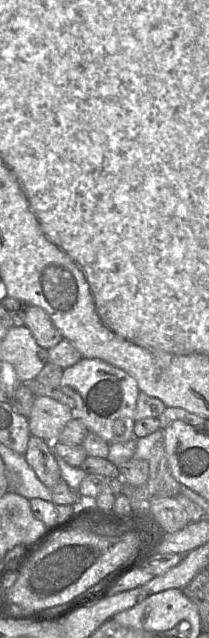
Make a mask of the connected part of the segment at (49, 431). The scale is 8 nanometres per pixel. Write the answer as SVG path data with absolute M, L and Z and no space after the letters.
M35 396L28 416L30 433L46 442L53 442L73 417L73 411L66 405L50 397Z

